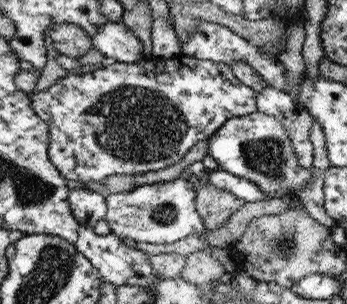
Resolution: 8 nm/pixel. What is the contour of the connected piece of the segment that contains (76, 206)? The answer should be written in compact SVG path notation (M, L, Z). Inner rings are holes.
M82 188L71 190L70 195L71 210L74 213L75 220L87 228L94 226L105 218L107 212L106 198L101 194Z

